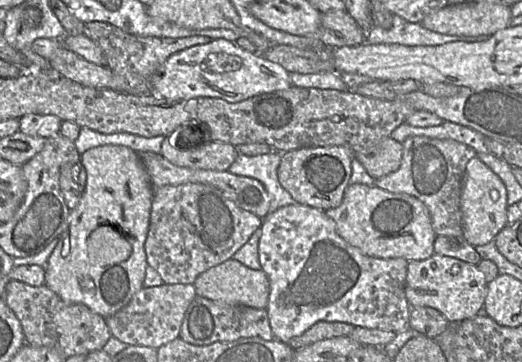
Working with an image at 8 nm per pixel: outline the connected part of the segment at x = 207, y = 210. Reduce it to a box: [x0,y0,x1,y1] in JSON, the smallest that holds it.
[144,183,263,284]

